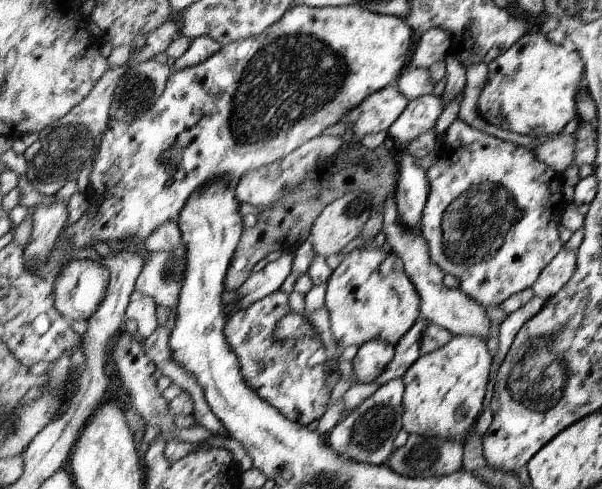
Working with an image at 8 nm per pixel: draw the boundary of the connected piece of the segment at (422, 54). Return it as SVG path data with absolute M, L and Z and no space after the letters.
M433 28L419 35L415 53L412 54L412 67L429 69L434 62L444 60L450 53L452 38L448 31Z

